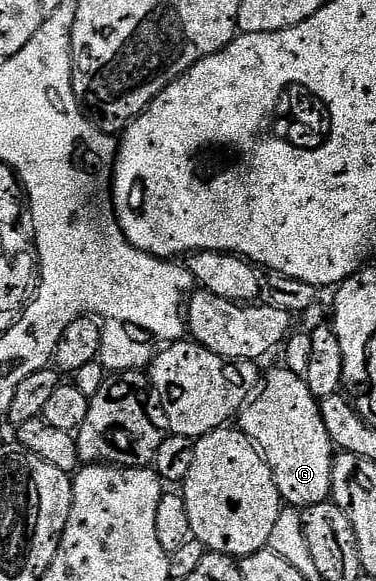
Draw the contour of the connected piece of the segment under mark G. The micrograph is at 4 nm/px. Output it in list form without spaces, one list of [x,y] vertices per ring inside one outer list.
[[[290,369],[275,372],[270,377],[269,384],[267,383],[268,379],[264,384],[265,392],[263,387],[260,394],[240,412],[240,430],[261,448],[269,468],[273,471],[275,485],[279,489],[282,500],[290,508],[308,509],[316,506],[317,503],[326,502],[333,495],[335,444],[327,431],[325,418],[321,416],[319,399],[309,383]]]

